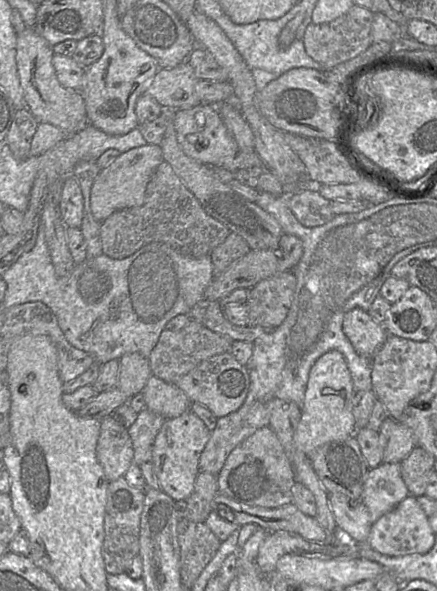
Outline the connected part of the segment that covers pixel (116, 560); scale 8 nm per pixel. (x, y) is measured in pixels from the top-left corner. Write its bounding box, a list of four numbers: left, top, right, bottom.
[102,476,146,574]

